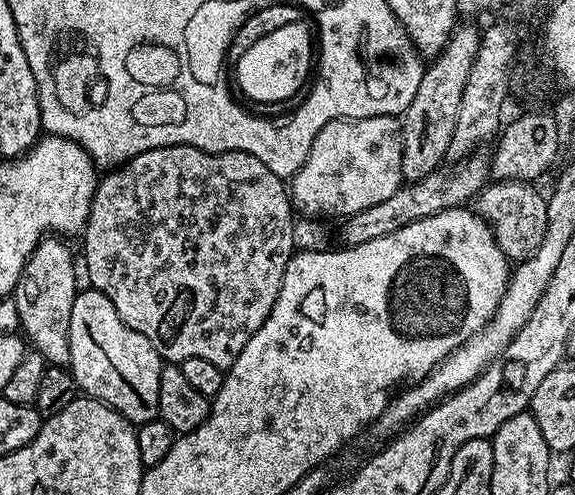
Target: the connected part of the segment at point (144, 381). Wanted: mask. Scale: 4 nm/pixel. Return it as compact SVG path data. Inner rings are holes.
M94 288L80 290L73 300L73 312L69 312L69 369L84 395L92 398L103 394L103 378L109 378L111 386L107 386L107 396L104 403L126 418L132 424L151 422L159 412L159 381L165 365L164 359L159 359L160 351L143 338L141 332L129 328L125 320L113 308L113 300Z

